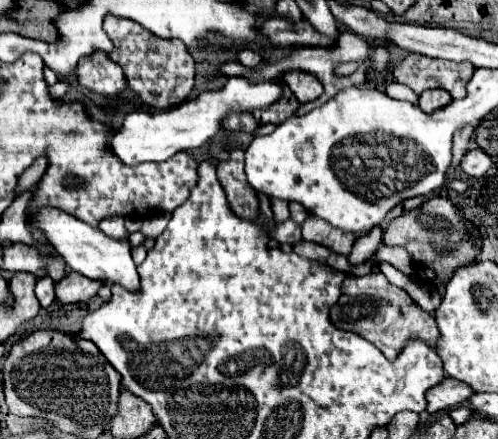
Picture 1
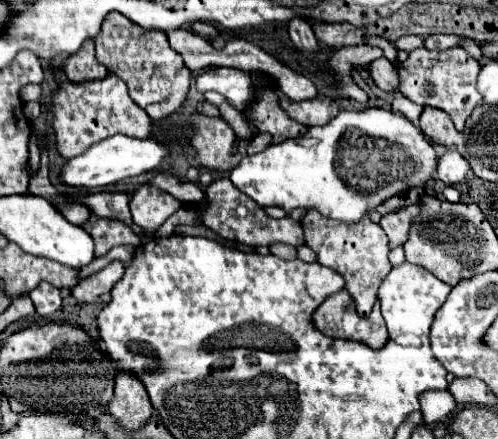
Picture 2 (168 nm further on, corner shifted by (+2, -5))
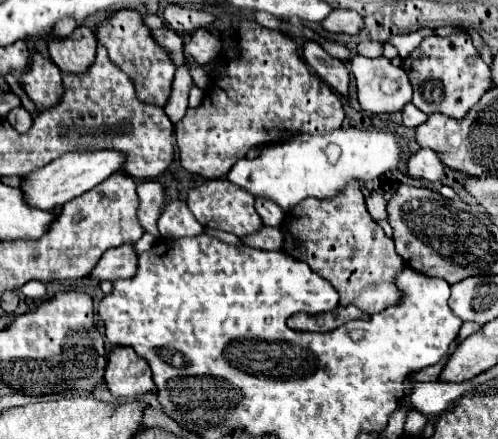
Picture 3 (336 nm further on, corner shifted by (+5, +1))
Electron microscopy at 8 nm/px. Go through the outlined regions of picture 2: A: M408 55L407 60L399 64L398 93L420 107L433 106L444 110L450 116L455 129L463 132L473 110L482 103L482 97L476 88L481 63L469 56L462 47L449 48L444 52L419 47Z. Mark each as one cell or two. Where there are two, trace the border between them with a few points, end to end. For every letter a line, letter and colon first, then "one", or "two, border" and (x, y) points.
A: one

